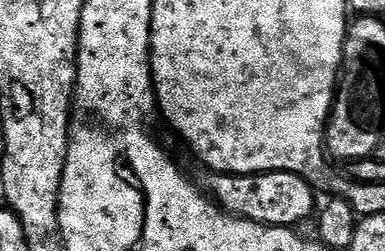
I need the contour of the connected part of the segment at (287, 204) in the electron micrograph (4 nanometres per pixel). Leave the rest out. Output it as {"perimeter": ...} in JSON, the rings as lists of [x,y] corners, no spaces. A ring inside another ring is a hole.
{"perimeter":[[[266,171],[260,175],[221,175],[216,174],[211,183],[210,194],[220,207],[242,219],[252,219],[270,227],[294,228],[295,223],[303,223],[311,214],[316,214],[316,188],[302,175],[292,171]]]}

